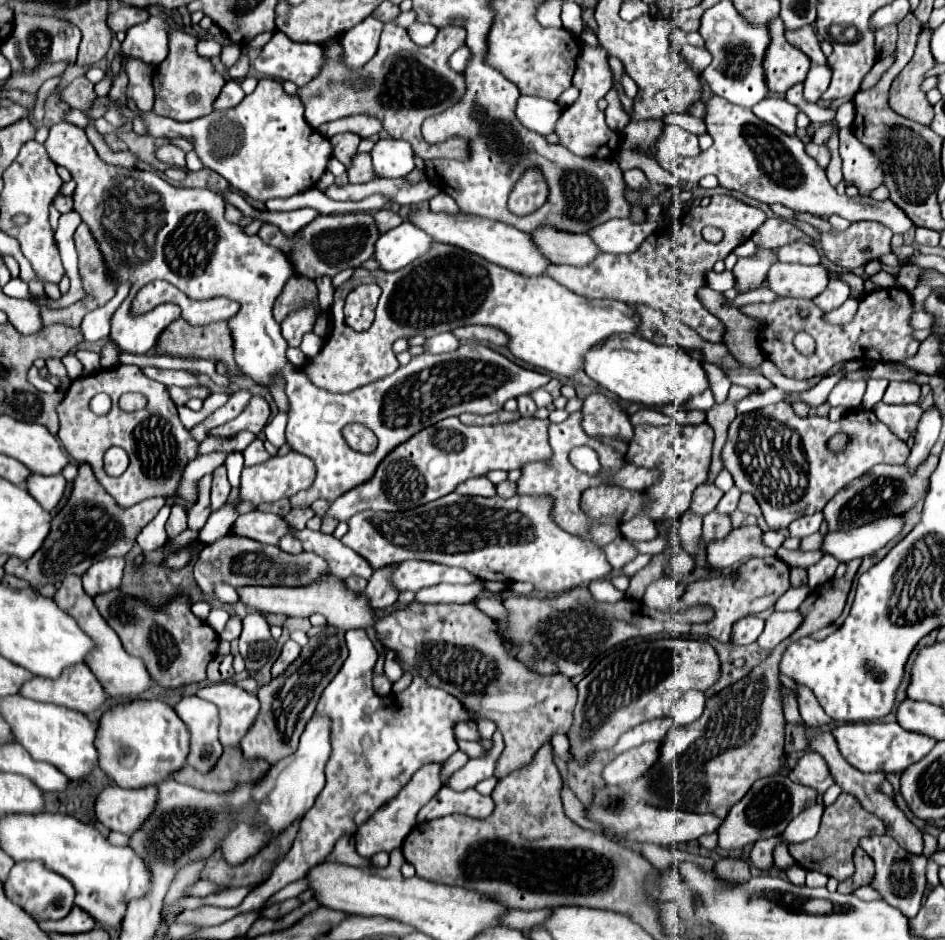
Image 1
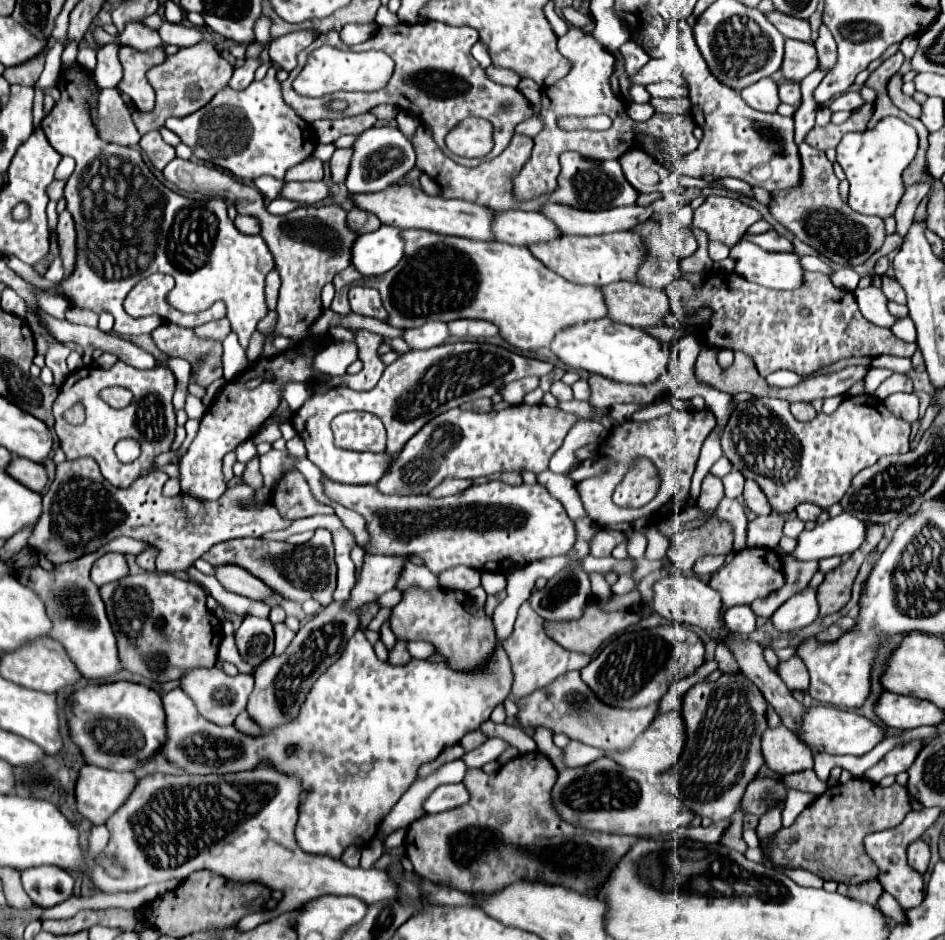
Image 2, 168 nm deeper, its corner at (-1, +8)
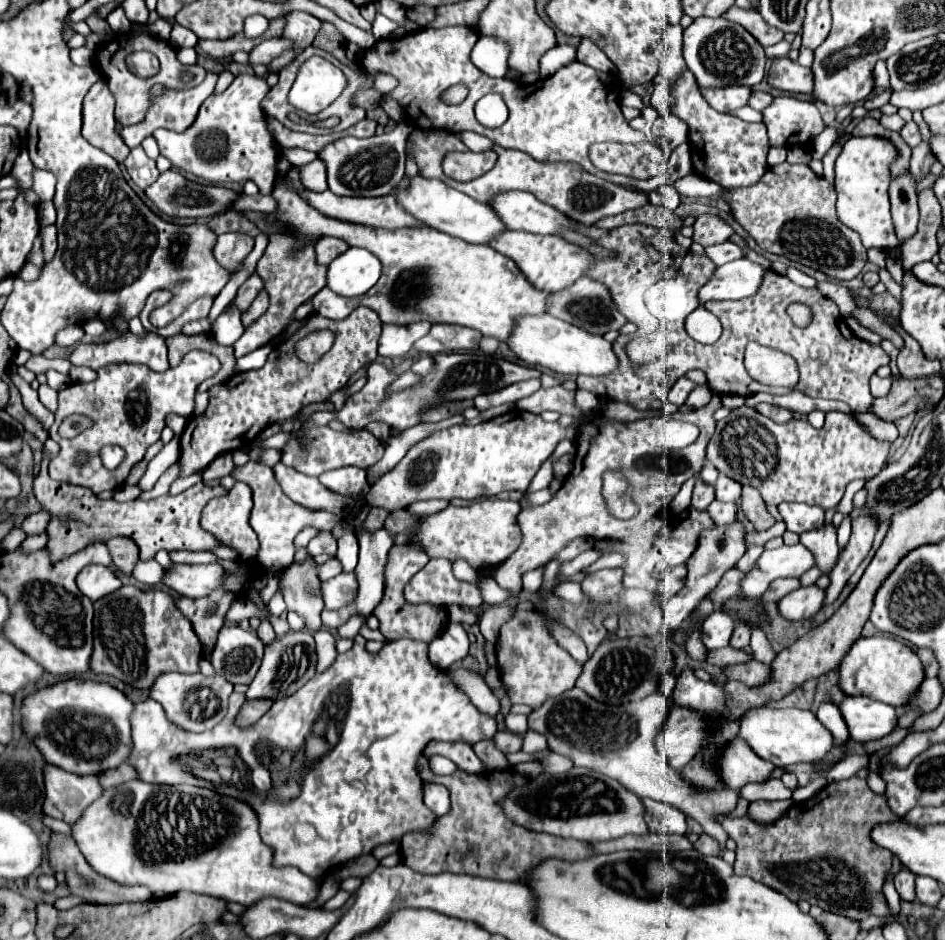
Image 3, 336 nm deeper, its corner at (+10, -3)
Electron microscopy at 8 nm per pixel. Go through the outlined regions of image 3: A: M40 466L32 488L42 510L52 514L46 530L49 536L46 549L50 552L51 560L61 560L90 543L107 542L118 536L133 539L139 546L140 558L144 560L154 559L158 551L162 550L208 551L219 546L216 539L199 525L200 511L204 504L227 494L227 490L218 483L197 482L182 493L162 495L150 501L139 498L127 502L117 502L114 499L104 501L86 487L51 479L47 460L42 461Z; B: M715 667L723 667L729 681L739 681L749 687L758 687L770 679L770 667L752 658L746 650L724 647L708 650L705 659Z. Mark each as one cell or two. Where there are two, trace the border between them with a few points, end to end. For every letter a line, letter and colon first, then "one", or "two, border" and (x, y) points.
A: one
B: two, border (752, 658), (737, 662), (723, 667)

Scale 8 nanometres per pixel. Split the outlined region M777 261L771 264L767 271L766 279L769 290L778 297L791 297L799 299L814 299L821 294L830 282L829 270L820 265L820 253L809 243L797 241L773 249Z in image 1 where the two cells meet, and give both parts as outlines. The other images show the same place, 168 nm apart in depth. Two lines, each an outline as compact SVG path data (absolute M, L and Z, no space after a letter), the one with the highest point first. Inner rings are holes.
M797 241L773 249L777 261L783 263L799 263L801 265L820 264L820 253L809 243Z
M775 261L766 274L767 286L778 297L814 299L827 288L829 272L820 264L801 265Z

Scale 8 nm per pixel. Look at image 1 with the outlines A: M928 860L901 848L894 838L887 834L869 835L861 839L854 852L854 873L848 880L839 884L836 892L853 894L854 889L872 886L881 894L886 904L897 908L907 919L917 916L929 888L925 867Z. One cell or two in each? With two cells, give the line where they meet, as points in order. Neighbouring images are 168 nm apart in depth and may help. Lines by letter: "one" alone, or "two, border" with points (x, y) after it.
A: two, border (858, 847), (864, 851), (873, 863), (873, 877), (870, 885)

